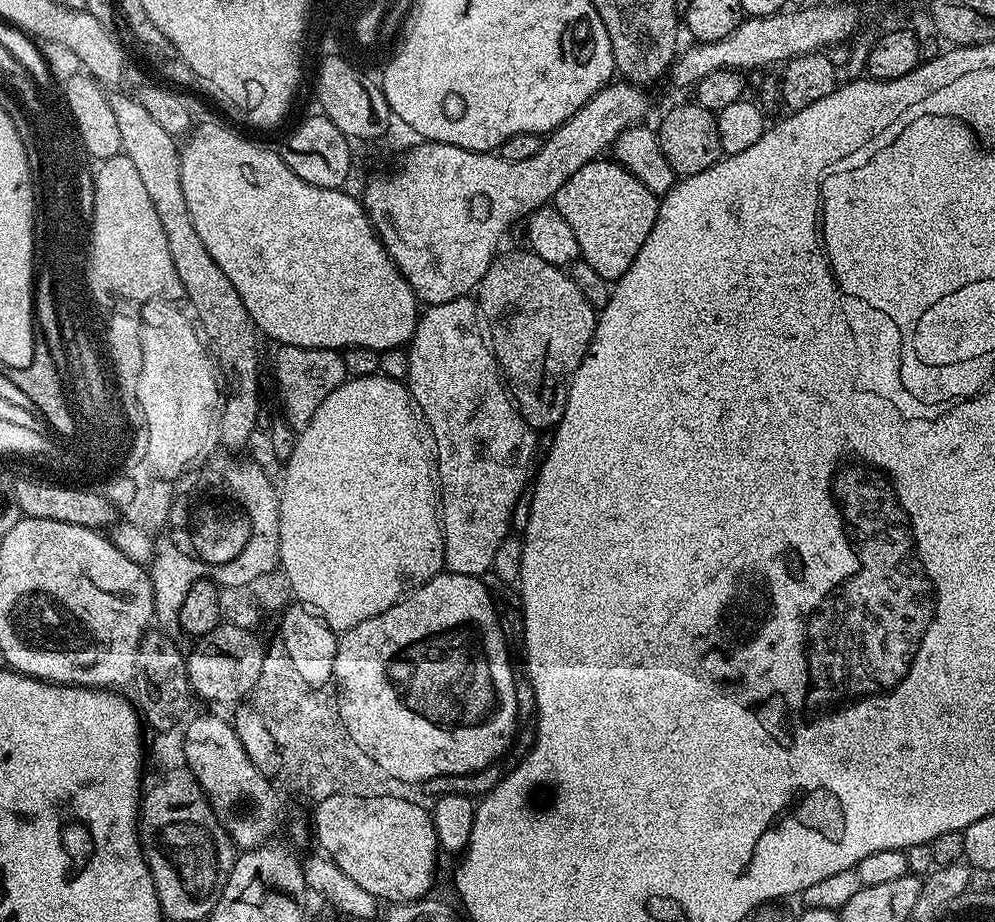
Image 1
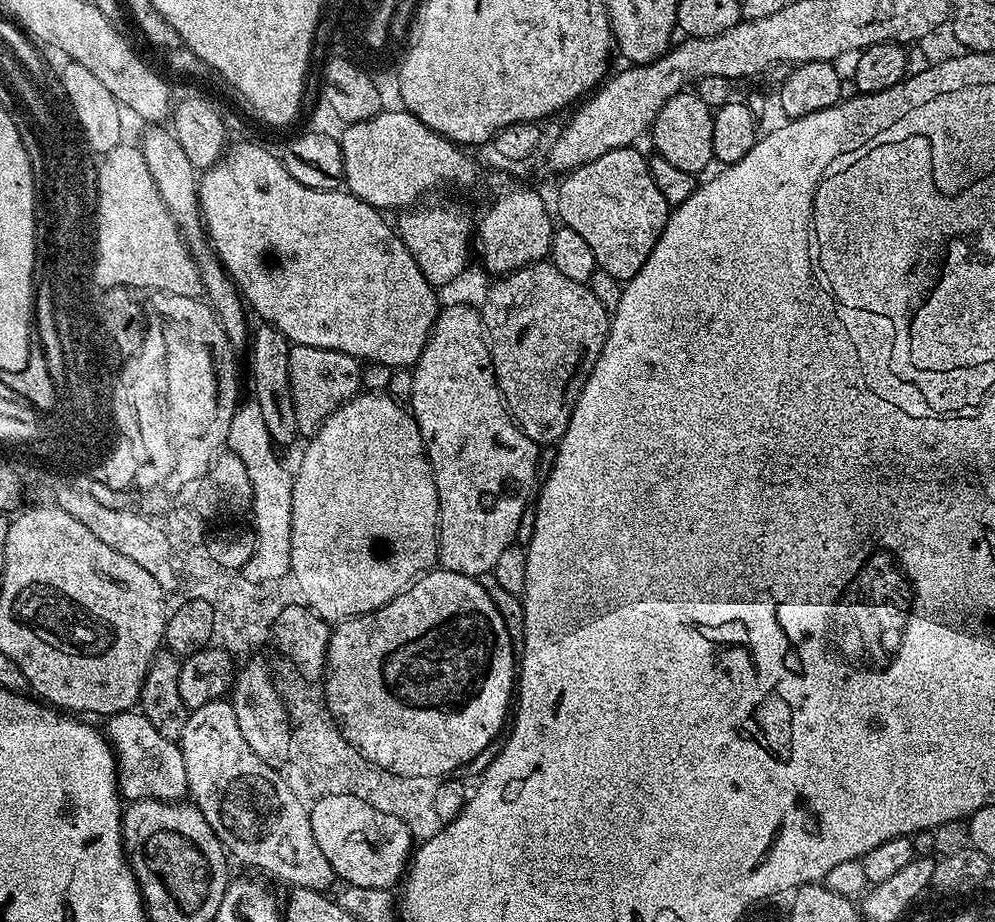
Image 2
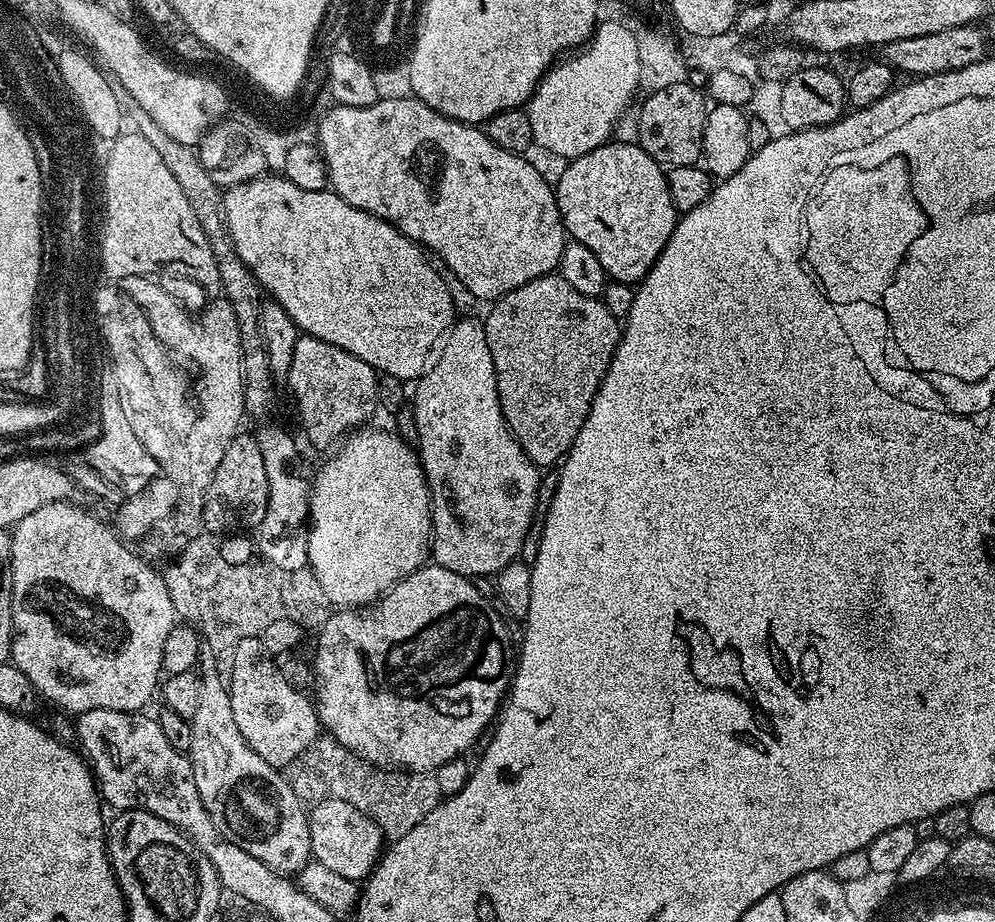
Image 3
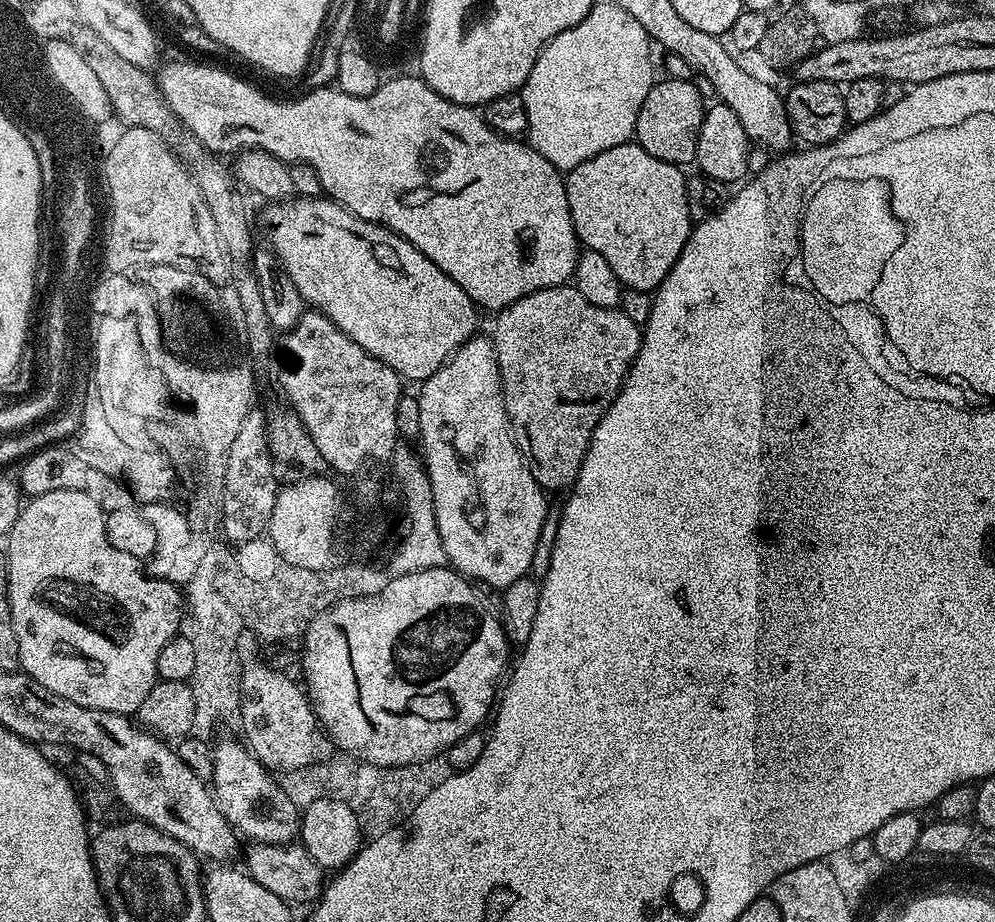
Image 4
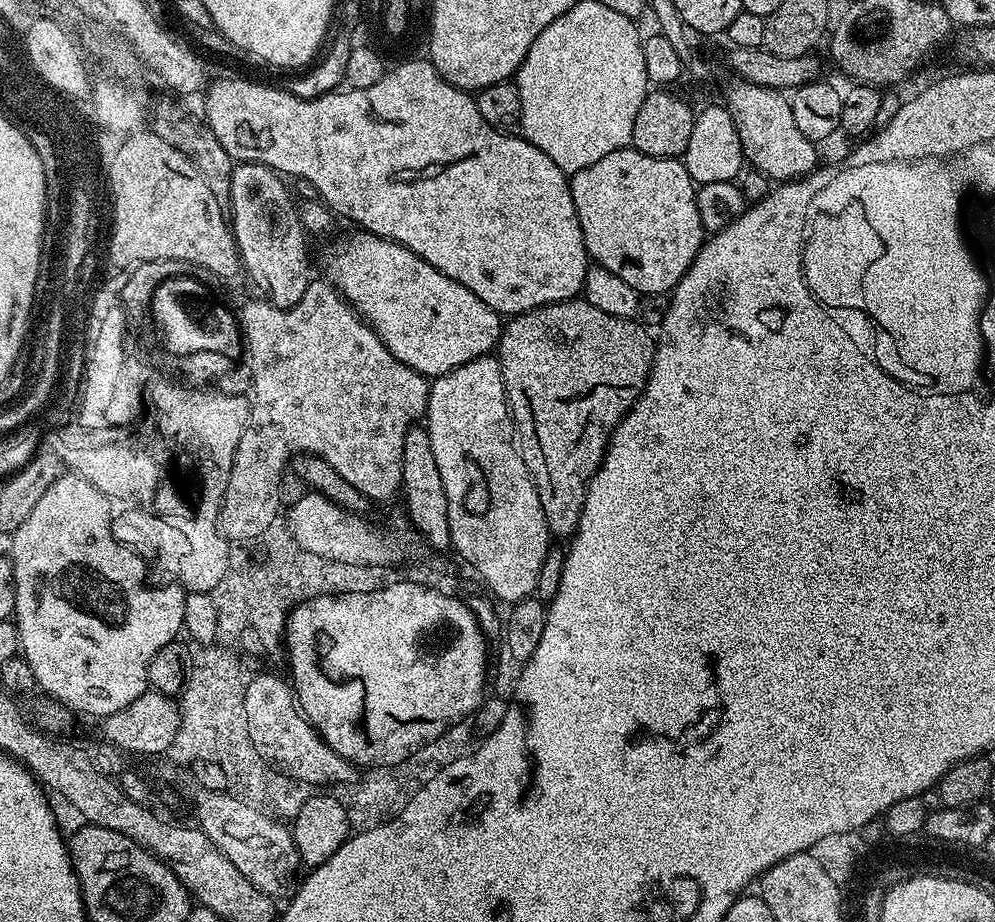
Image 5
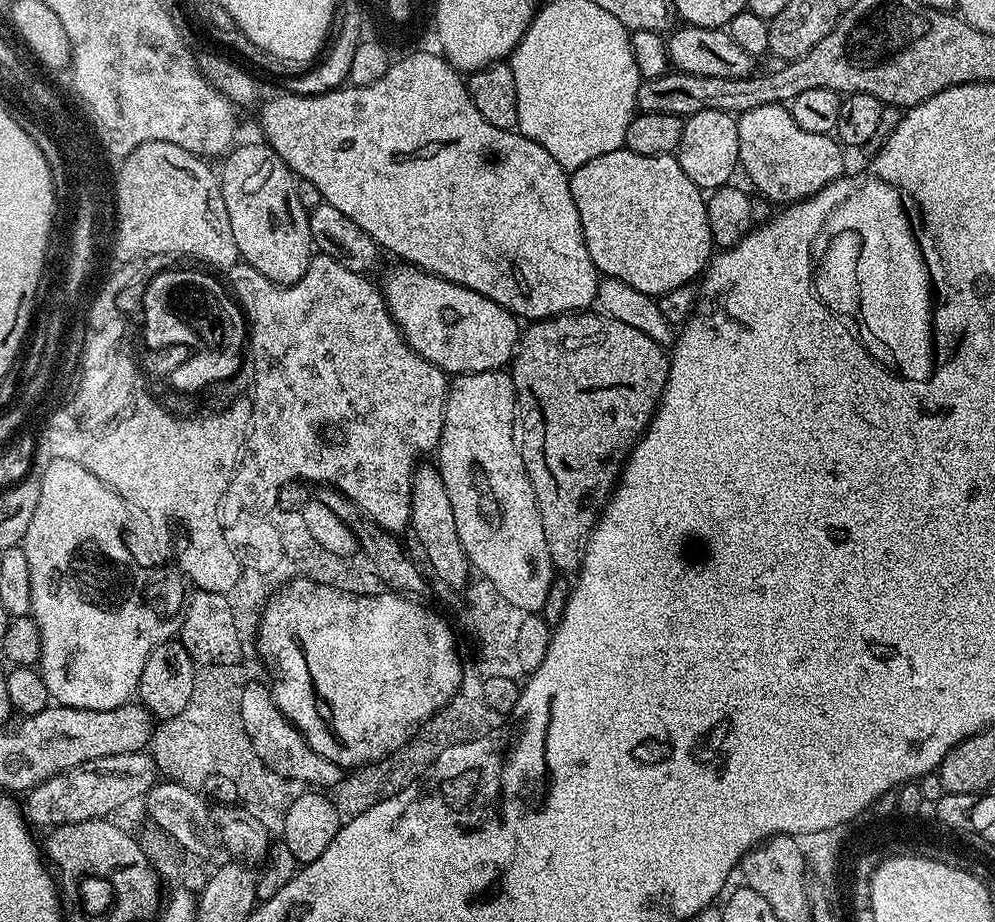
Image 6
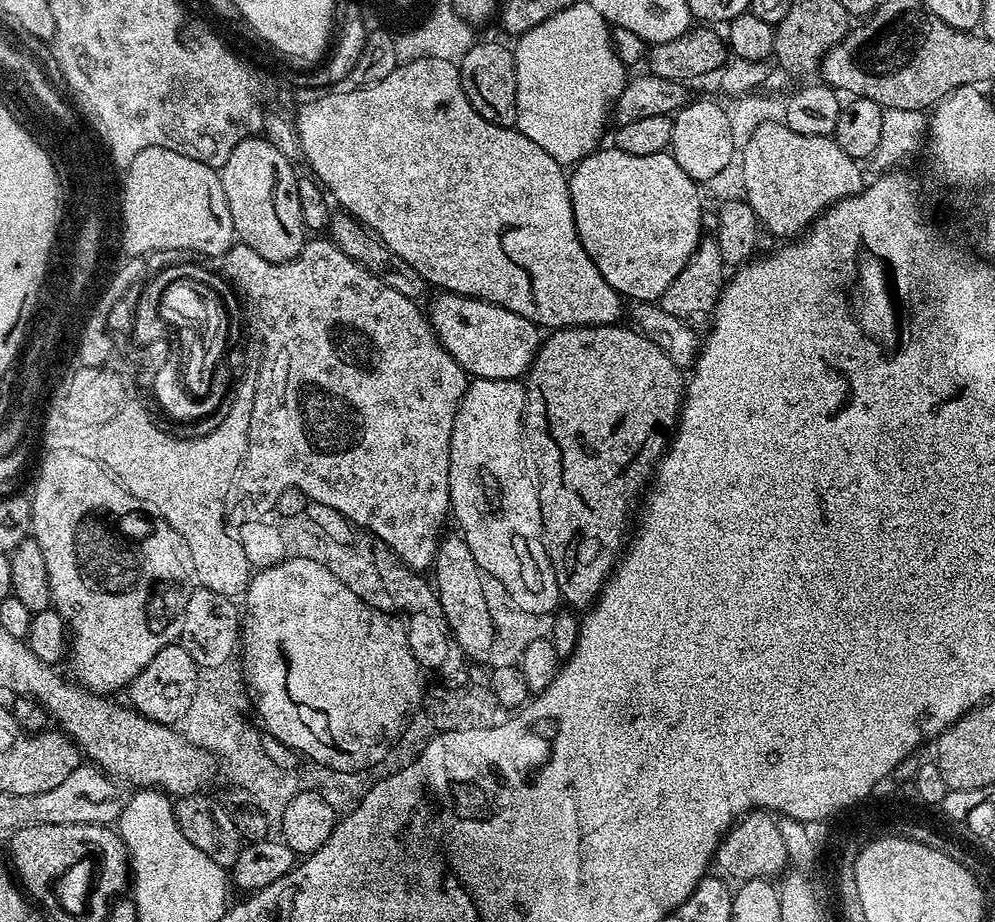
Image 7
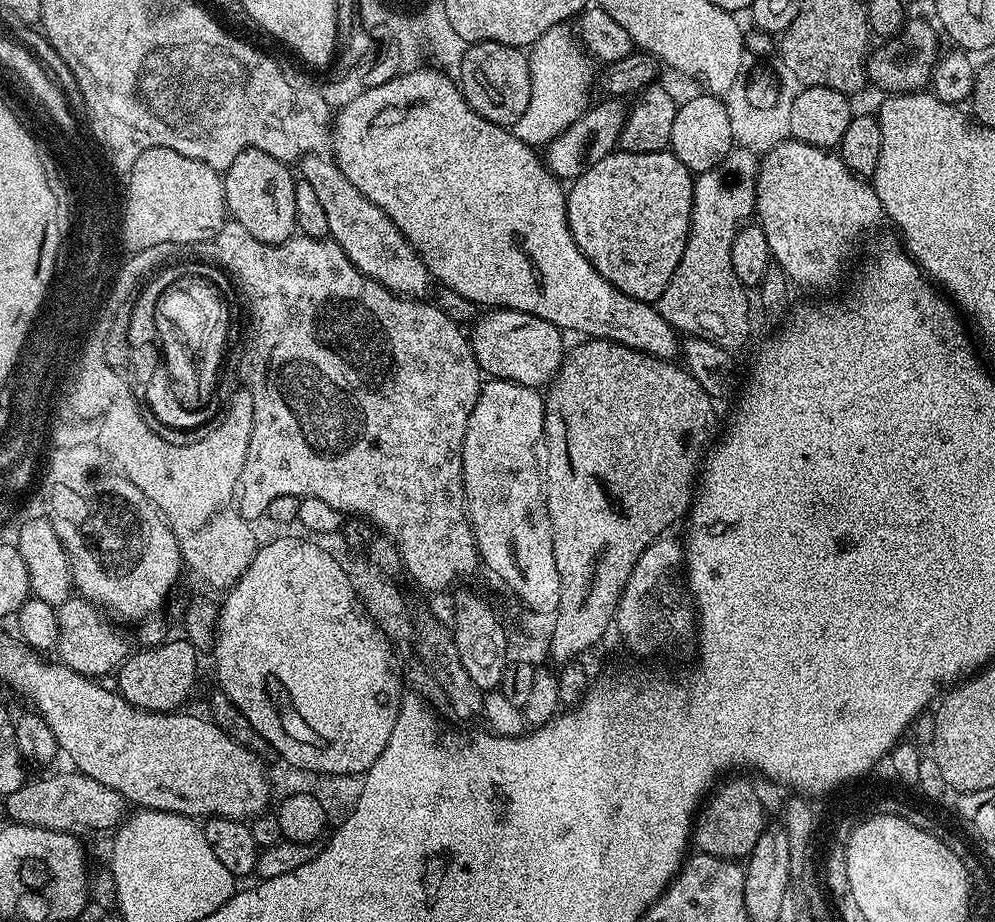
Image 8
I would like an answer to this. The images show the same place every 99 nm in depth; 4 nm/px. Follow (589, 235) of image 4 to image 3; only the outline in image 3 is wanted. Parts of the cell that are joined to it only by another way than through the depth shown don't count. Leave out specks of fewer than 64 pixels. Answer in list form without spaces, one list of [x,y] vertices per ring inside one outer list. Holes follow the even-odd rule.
[[[607,142],[563,166],[564,173],[554,180],[554,191],[564,231],[571,239],[594,250],[594,258],[602,262],[604,273],[623,284],[639,285],[645,274],[658,262],[670,234],[674,234],[678,213],[672,201],[665,169],[640,148],[639,143],[614,144]]]

